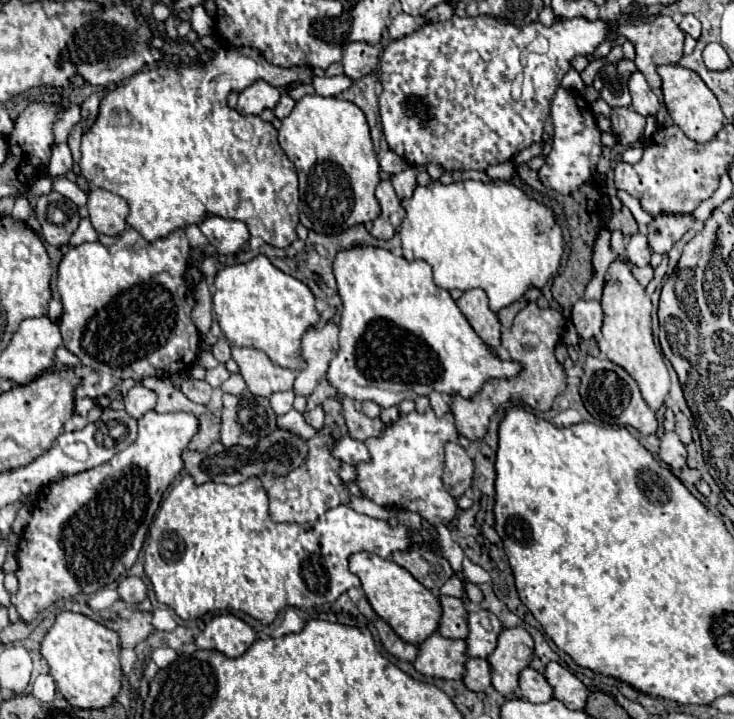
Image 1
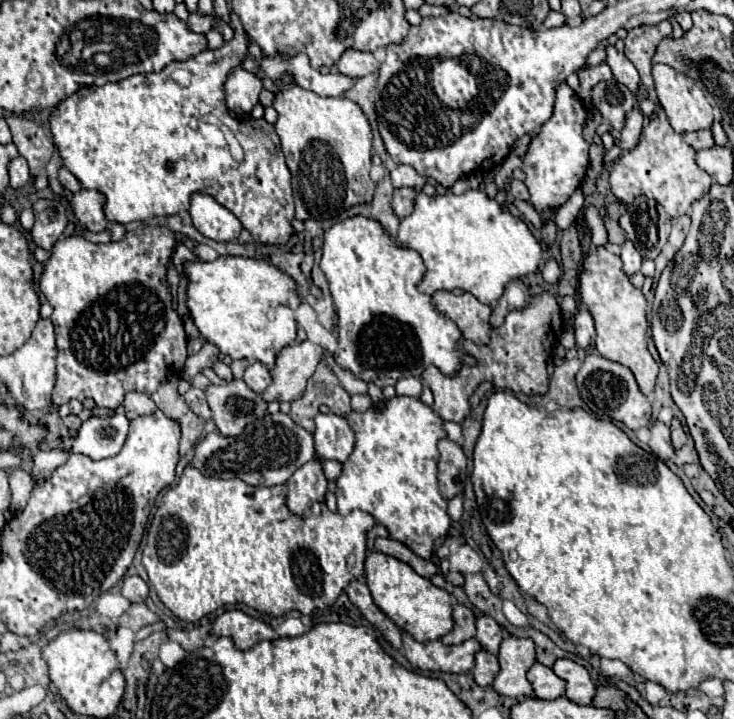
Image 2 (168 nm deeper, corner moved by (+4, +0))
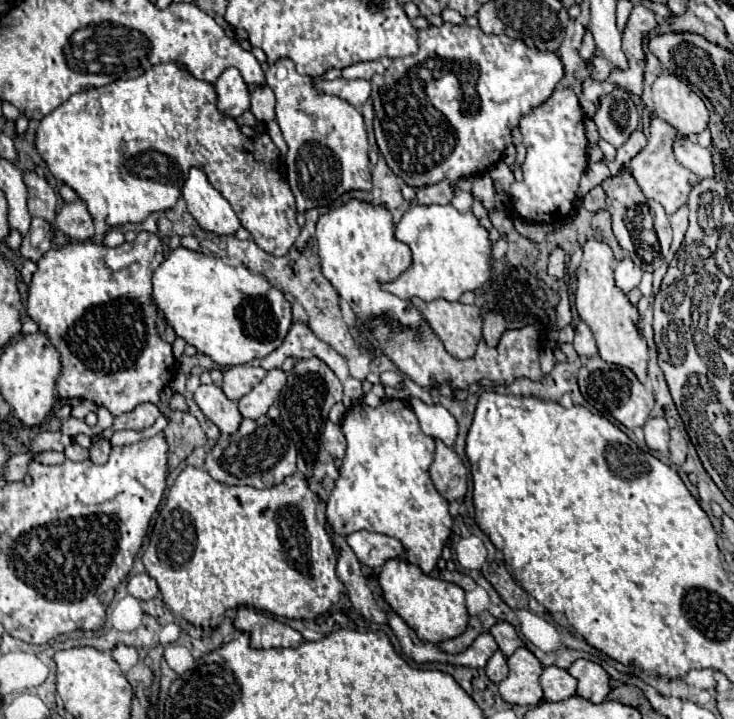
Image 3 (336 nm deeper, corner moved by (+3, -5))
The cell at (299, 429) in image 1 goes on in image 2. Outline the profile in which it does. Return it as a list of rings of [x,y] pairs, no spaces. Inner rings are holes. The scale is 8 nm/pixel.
[[[332,412],[316,416],[314,440],[316,440],[316,452],[320,458],[338,460],[338,462],[346,462],[356,444],[356,438],[346,418],[336,416]]]

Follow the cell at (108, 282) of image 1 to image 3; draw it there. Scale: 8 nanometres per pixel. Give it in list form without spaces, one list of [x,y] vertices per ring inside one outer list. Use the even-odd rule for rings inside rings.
[[[141,231],[133,243],[123,243],[119,247],[91,241],[67,243],[63,249],[49,249],[37,261],[37,273],[33,273],[29,283],[27,315],[59,351],[61,375],[57,379],[57,395],[61,399],[87,399],[99,407],[107,407],[113,415],[129,413],[141,403],[159,405],[161,389],[169,385],[177,373],[171,345],[157,333],[161,315],[151,301],[151,275],[163,259],[163,241],[157,235]]]

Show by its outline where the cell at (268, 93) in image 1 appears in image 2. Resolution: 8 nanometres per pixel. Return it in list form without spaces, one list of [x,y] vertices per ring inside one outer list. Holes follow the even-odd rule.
[[[236,68],[230,72],[226,84],[226,104],[236,116],[248,116],[252,108],[258,104],[258,96],[264,90],[262,80],[246,72],[244,68]]]

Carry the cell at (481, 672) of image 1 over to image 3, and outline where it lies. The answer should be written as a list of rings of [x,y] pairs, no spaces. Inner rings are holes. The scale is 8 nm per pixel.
[[[497,651],[497,653],[489,659],[489,663],[487,663],[487,667],[485,667],[485,673],[487,673],[487,677],[489,677],[493,683],[501,683],[501,681],[509,675],[507,659],[505,659],[505,655],[503,655],[501,651]]]

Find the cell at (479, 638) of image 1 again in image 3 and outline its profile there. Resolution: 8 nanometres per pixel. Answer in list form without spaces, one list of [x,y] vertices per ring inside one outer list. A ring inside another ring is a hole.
[[[497,623],[497,625],[491,629],[491,635],[495,637],[499,649],[501,649],[507,657],[513,655],[513,651],[523,645],[523,639],[517,635],[517,631],[515,631],[515,627],[513,627],[511,623]]]

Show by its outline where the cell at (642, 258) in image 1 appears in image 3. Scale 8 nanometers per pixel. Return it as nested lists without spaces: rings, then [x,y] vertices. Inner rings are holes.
[[[625,257],[623,261],[619,261],[619,265],[615,267],[615,285],[623,291],[629,293],[631,289],[635,289],[641,281],[641,269],[629,259]]]

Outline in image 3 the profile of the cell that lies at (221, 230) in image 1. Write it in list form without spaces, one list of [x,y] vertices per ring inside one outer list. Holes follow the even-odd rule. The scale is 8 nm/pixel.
[[[199,167],[189,169],[183,197],[189,203],[189,213],[203,229],[217,235],[233,235],[241,227],[231,203],[209,183],[207,175]]]

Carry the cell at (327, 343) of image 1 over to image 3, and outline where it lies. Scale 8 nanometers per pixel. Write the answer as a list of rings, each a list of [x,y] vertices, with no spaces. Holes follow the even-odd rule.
[[[271,369],[267,377],[249,391],[249,395],[241,397],[237,401],[237,407],[243,417],[247,419],[259,419],[267,413],[267,409],[273,405],[273,401],[279,397],[279,391],[285,385],[285,373],[281,369]]]

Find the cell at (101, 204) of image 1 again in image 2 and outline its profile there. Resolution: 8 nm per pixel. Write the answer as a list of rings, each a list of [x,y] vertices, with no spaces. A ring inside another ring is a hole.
[[[78,190],[72,198],[72,210],[78,224],[90,232],[102,232],[110,226],[104,218],[104,194],[98,190]]]

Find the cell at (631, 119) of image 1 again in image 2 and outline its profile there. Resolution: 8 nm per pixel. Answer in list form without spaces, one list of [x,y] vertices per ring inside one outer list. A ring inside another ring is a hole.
[[[634,108],[626,114],[626,124],[624,124],[624,130],[620,132],[620,138],[618,138],[620,148],[632,150],[638,144],[640,134],[642,134],[642,112],[638,108]]]

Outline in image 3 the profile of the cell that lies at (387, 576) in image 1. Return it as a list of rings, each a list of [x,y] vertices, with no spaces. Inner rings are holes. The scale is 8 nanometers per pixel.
[[[389,559],[379,571],[379,585],[385,601],[411,629],[415,629],[417,637],[423,641],[443,643],[461,635],[469,623],[465,591],[455,583],[425,575],[417,565],[411,565],[405,559]]]

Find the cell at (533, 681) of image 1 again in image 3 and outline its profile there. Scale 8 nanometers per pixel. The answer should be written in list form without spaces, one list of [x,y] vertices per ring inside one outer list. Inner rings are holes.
[[[545,667],[541,675],[541,687],[545,691],[545,701],[563,701],[575,695],[577,679],[573,679],[561,667]]]

